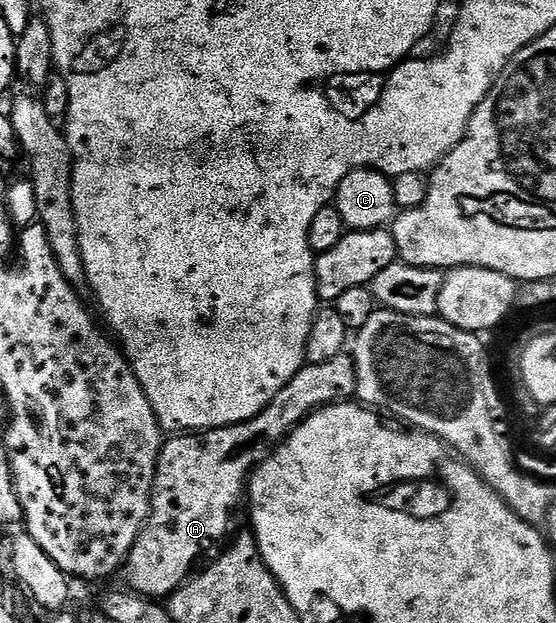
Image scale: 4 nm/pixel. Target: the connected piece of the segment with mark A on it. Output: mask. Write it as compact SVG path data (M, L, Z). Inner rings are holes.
M342 352L330 359L330 363L304 364L298 375L294 375L294 379L290 379L290 383L286 383L286 387L282 387L282 391L278 391L278 395L274 395L272 402L258 415L254 415L254 419L246 419L242 423L227 425L221 429L176 435L168 439L172 441L165 440L156 464L156 482L152 484L152 512L149 513L148 522L129 551L128 560L122 569L122 573L128 576L127 588L141 597L167 599L193 576L197 567L215 561L224 552L225 542L233 536L231 533L236 529L236 520L240 517L240 509L242 513L248 479L253 469L316 409L353 400L356 397L357 383L356 362L347 352Z

